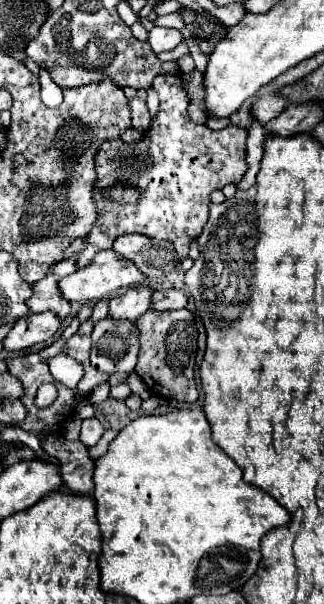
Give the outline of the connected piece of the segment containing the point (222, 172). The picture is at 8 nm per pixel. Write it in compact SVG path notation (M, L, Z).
M161 74L153 80L155 92L159 92L159 114L153 120L151 128L145 132L143 140L139 144L125 144L121 140L107 140L101 148L99 154L95 154L97 170L99 170L99 186L111 186L111 184L127 184L135 182L143 190L143 202L137 202L135 206L107 206L107 202L99 202L99 222L95 222L89 238L89 246L97 250L107 250L113 248L115 238L131 232L139 232L151 238L159 240L171 240L175 244L175 250L179 256L187 258L189 246L193 240L199 238L207 216L209 216L209 194L215 188L223 188L229 182L239 182L241 176L247 170L245 164L245 140L247 132L241 130L239 126L227 126L225 130L211 130L207 126L199 126L191 122L187 116L187 94L183 92L183 84L179 74Z

